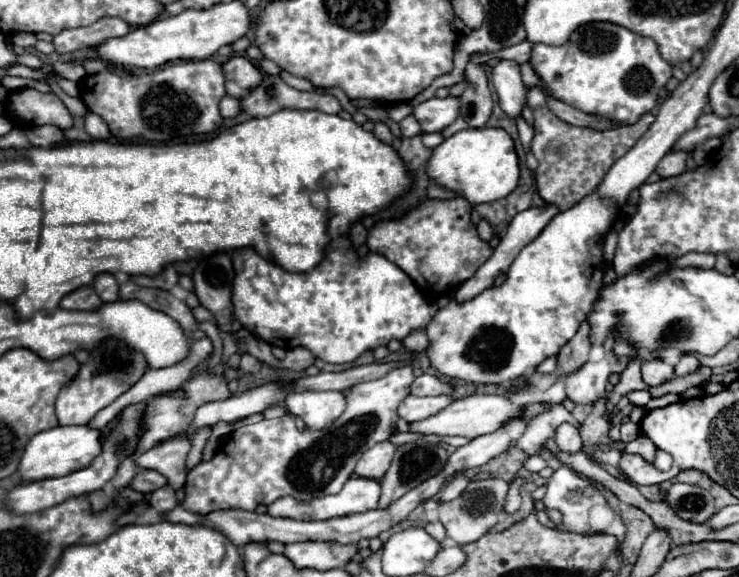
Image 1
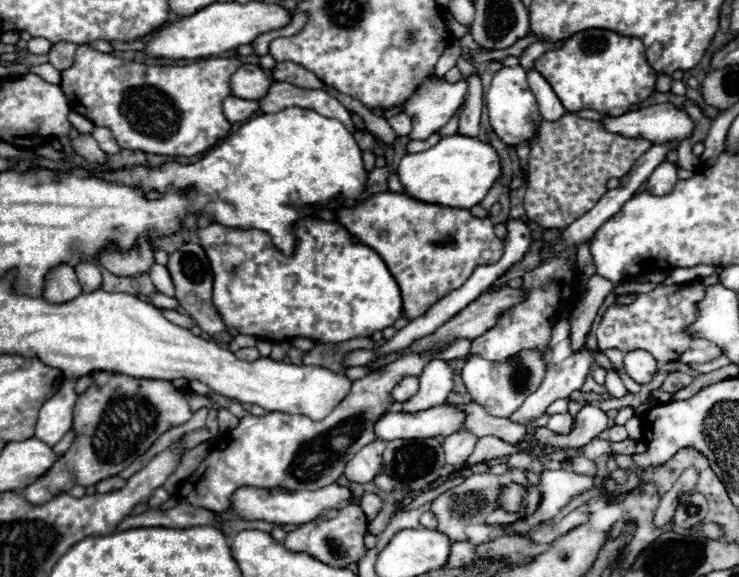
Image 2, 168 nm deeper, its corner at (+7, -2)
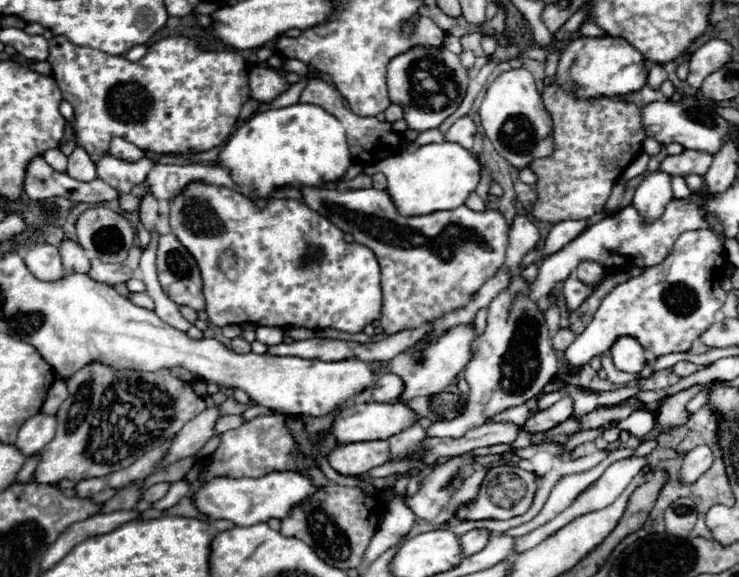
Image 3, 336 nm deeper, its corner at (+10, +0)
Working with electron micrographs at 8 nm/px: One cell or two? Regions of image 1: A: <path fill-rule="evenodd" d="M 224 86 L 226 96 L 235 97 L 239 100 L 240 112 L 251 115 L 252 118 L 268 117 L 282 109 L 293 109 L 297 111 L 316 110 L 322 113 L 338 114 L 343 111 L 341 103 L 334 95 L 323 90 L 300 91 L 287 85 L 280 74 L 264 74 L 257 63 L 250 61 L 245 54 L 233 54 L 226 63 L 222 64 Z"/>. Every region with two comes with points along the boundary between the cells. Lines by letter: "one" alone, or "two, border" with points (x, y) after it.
A: two, border (264, 74), (259, 83), (239, 100)

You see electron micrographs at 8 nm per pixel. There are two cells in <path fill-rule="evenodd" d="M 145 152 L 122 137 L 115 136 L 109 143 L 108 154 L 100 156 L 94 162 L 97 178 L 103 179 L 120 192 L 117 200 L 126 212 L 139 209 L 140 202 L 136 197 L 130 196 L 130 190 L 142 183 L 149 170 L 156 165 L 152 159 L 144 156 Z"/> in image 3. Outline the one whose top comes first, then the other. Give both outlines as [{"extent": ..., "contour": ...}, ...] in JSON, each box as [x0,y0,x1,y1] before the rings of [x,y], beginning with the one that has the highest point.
[{"extent":[108,136,145,161],"contour":[[[119,136],[111,138],[108,148],[108,154],[117,157],[117,159],[124,159],[124,161],[138,161],[144,157],[145,152]]]},{"extent":[94,154,156,212],"contour":[[[105,154],[95,160],[94,164],[97,178],[103,179],[120,192],[120,197],[117,199],[120,207],[126,212],[138,210],[140,202],[136,197],[130,196],[130,190],[146,179],[149,170],[156,163],[146,156],[138,161],[124,161],[111,154]]]}]

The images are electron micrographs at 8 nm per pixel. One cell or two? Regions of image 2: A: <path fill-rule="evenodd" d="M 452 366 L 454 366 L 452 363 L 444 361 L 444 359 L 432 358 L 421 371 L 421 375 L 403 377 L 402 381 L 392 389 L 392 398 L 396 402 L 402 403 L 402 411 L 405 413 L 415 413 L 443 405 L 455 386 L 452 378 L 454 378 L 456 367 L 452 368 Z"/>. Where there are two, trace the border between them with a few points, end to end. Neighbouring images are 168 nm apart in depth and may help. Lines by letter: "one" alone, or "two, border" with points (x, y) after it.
A: two, border (418, 376), (417, 390), (402, 403)

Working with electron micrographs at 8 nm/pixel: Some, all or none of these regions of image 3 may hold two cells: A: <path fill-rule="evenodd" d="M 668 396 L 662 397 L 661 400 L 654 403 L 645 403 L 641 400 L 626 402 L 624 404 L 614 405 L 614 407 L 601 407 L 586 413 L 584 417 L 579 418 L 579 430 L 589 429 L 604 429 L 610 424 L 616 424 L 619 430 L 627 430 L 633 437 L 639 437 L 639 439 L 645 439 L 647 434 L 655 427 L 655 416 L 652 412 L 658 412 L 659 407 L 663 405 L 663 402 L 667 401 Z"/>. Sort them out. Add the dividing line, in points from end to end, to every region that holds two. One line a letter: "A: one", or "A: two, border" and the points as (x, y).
A: two, border (651, 412), (648, 409), (636, 409), (615, 423)

